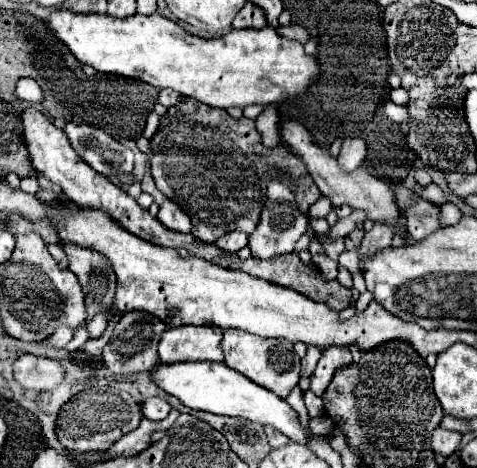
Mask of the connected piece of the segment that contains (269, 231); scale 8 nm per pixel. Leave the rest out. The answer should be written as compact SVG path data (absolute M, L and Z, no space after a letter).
M269 182L259 224L253 230L253 234L249 236L249 248L251 248L253 256L255 258L273 258L279 254L289 254L295 250L295 242L305 234L305 230L307 230L307 216L297 208L297 202L295 202L295 196L291 194L291 190L287 186L283 188L281 182Z

